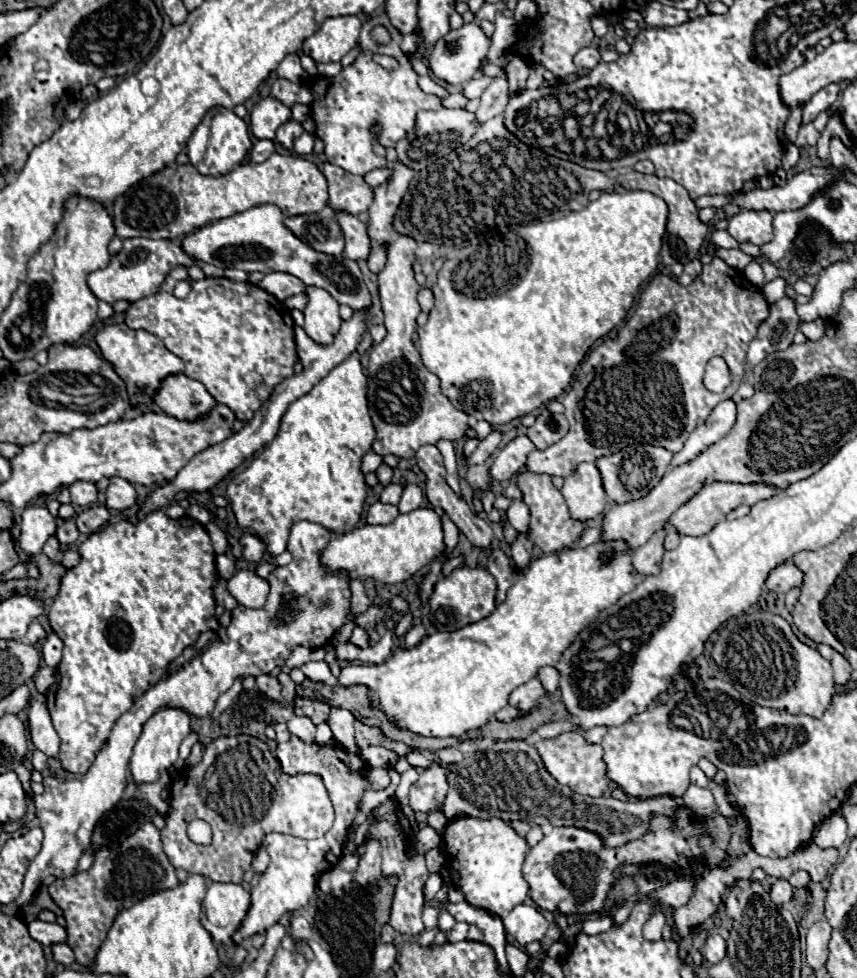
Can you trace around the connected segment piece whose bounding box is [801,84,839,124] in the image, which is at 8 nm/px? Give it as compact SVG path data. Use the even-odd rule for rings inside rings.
M829 84L829 86L821 88L809 102L805 102L805 106L803 106L803 120L801 122L803 124L813 122L819 112L827 110L829 106L833 106L837 96L839 96L839 86L837 84Z

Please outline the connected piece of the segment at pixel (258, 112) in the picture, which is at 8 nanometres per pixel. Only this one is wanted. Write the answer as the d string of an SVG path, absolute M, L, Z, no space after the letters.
M267 96L251 112L251 134L259 140L273 140L275 130L291 120L291 110L279 100Z

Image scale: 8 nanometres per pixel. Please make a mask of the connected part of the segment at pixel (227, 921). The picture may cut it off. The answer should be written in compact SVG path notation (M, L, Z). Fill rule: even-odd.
M209 882L201 908L201 924L217 944L227 944L241 926L249 906L249 890L241 884Z

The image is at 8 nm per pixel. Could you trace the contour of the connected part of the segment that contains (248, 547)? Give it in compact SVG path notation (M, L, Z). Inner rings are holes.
M243 532L239 538L239 544L243 546L243 558L251 564L259 564L261 556L265 552L265 542L251 532Z

